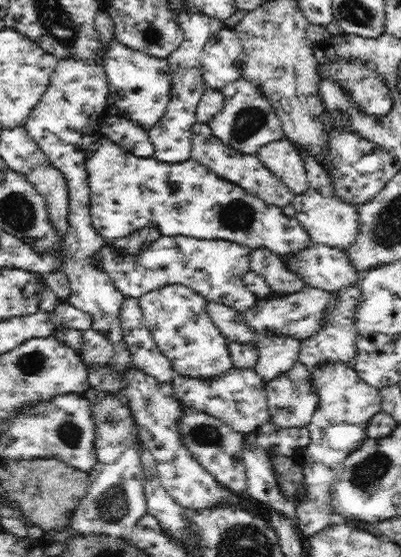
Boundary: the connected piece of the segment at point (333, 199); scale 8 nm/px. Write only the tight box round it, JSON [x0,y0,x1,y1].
[292,145,360,250]

